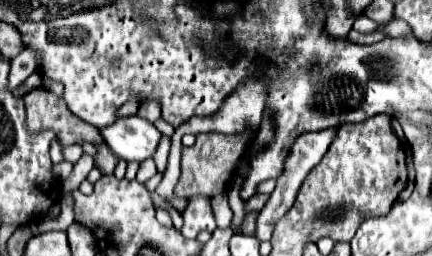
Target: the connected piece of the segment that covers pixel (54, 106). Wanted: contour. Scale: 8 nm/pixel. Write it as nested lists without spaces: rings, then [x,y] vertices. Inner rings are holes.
[[[34,88],[32,92],[28,92],[24,96],[24,102],[26,102],[26,130],[36,134],[36,132],[42,132],[42,130],[54,130],[56,136],[60,138],[60,142],[64,146],[70,146],[70,144],[76,144],[80,140],[86,140],[86,142],[92,142],[98,150],[98,156],[96,156],[96,166],[102,170],[102,174],[112,174],[112,168],[116,166],[116,156],[110,152],[110,148],[106,146],[100,130],[92,124],[86,124],[84,120],[80,120],[78,116],[74,116],[70,112],[70,108],[66,106],[64,98],[56,96],[54,92],[50,90],[44,90],[44,88]]]

